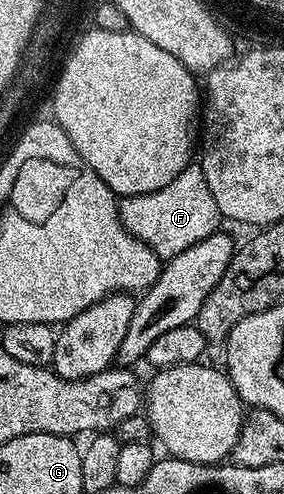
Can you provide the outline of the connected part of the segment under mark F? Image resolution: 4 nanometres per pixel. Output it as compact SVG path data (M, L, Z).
M196 161L182 169L170 185L162 185L162 189L154 193L125 195L119 205L120 219L126 230L154 249L164 261L173 259L182 249L190 249L190 245L198 245L202 237L210 237L222 223L218 205L214 205L214 193L210 193L210 185L206 185L206 177L202 177L202 169Z

